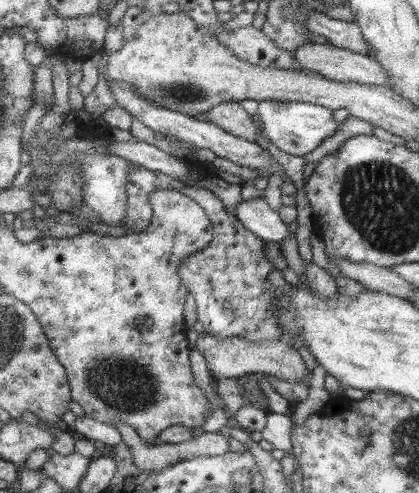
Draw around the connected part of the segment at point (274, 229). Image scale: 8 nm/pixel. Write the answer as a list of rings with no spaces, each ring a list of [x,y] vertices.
[[[264,198],[240,200],[234,206],[234,216],[250,233],[264,242],[280,243],[288,237],[288,226],[278,218],[278,212],[270,209]]]

